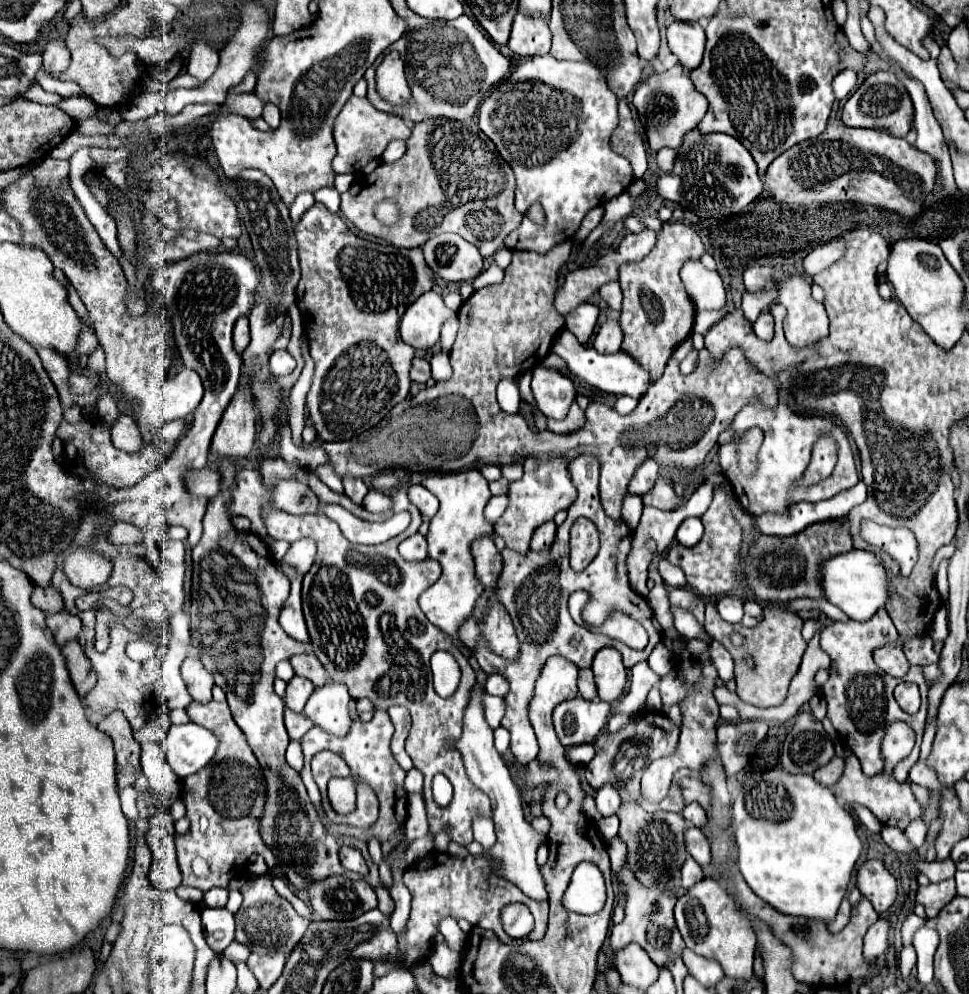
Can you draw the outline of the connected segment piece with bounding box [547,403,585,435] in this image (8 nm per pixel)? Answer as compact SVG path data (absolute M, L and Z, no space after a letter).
M573 403L567 417L563 421L553 421L553 419L547 419L547 429L553 431L553 433L559 433L559 435L567 435L567 433L573 433L577 429L581 429L585 425L585 411Z

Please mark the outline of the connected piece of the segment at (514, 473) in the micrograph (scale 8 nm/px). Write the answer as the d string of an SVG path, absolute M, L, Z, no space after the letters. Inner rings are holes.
M522 463L503 465L501 467L501 473L509 482L519 480L521 479L521 475L523 475L523 465Z

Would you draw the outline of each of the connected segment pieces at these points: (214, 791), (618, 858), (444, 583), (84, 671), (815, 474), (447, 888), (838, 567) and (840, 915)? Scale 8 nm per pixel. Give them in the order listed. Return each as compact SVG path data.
M209 701L205 705L191 703L187 713L193 723L211 729L219 735L219 751L215 759L203 771L189 775L183 779L183 803L187 807L187 819L191 821L191 829L185 837L175 841L177 845L177 859L179 869L183 875L185 887L197 887L203 893L213 887L227 889L229 881L235 879L233 865L241 867L245 859L251 855L261 855L269 867L275 865L275 855L263 843L259 835L259 819L263 815L263 797L265 797L265 783L261 773L261 787L259 787L259 767L253 751L249 749L241 729L233 723L231 711L225 701Z
M613 837L611 841L607 841L607 851L609 851L609 857L611 857L611 869L619 869L623 859L625 859L625 853L627 853L627 847L623 845L623 839Z
M479 469L429 475L421 481L421 485L427 487L441 503L437 515L431 519L427 543L429 543L429 557L441 563L443 575L419 597L419 605L425 617L435 627L447 633L455 645L461 645L457 631L471 617L477 599L483 593L483 585L475 575L475 559L471 555L471 543L475 539L493 535L493 525L487 523L483 517L483 509L491 499L491 491Z
M77 639L63 645L63 655L67 659L67 667L69 667L69 675L75 685L75 691L79 693L79 697L85 697L97 683L97 675L91 669L91 659L87 657L87 653L83 651Z
M821 435L813 445L811 463L803 473L803 477L795 483L795 487L809 487L827 479L835 469L835 463L837 463L837 441L829 435Z
M431 851L429 855L425 855L415 865L415 869L411 865L405 871L403 883L411 891L413 905L411 905L411 917L409 917L411 923L407 925L407 935L403 935L403 939L399 939L399 947L403 947L403 955L409 955L411 951L421 951L421 959L425 959L425 955L433 947L433 937L437 933L437 923L439 923L439 919L443 915L449 915L453 919L469 919L471 925L493 931L503 943L516 945L518 941L509 937L503 931L503 925L501 925L501 909L505 905L517 903L517 901L526 903L534 917L534 928L527 939L541 941L545 937L549 905L547 903L537 903L537 901L525 897L511 882L493 874L490 874L487 886L487 879L481 877L479 873L475 873L475 871L485 871L485 869L487 869L487 861L485 859L479 859L479 857L469 855L467 859L461 861L457 857L451 857L449 853Z
M849 551L847 555L835 555L835 559L823 563L823 589L827 601L837 605L853 621L869 621L879 609L887 607L891 595L891 575L881 557L871 551Z
M843 899L839 911L837 911L837 917L827 925L831 931L841 931L847 923L849 923L849 913L851 913L851 905L847 899Z

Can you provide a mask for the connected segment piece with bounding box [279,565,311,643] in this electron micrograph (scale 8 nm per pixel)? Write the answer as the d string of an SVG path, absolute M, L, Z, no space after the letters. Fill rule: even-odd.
M283 567L283 573L289 577L291 581L291 593L287 597L287 601L283 603L281 615L279 615L279 623L285 629L287 635L291 635L297 641L303 643L311 643L307 627L305 627L305 619L303 619L303 611L301 611L301 579L299 575L295 575L295 571L291 571L289 567Z

